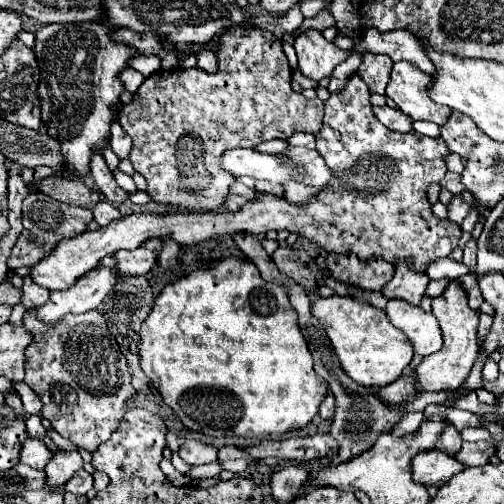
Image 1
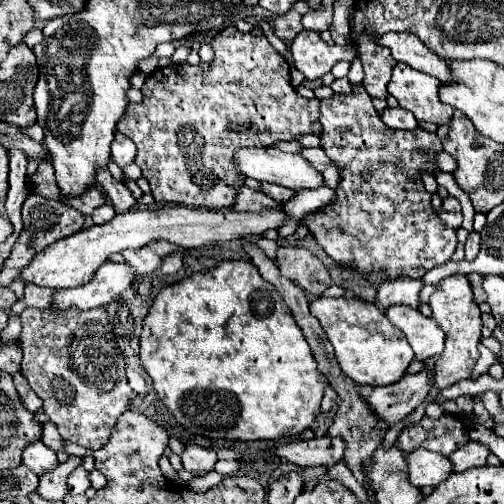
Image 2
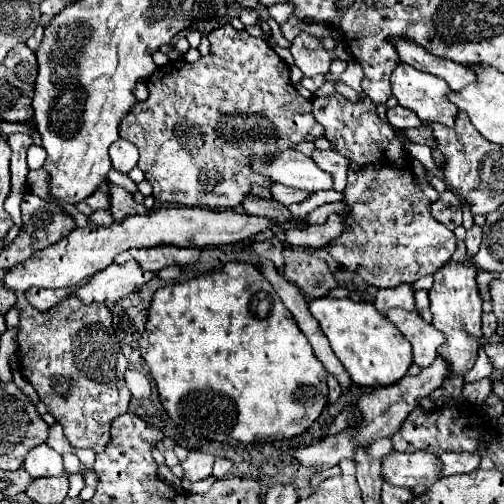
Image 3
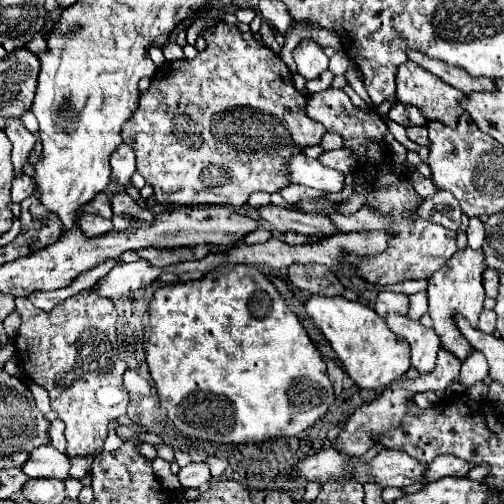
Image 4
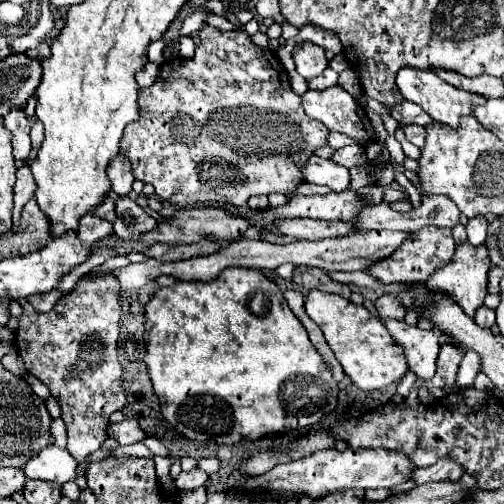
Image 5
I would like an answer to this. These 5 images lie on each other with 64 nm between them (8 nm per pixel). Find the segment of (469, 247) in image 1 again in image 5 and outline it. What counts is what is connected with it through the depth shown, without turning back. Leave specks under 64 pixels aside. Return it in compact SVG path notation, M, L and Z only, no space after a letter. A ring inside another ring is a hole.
M474 216L468 220L466 224L468 230L468 242L474 246L480 246L486 240L486 230L488 230L488 222L484 216Z

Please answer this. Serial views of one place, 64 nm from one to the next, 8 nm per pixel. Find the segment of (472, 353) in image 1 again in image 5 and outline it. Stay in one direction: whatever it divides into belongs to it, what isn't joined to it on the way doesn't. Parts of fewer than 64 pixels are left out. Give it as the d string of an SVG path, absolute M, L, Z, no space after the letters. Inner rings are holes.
M468 240L462 244L456 244L456 252L452 260L448 260L442 268L438 268L426 282L430 290L442 290L448 292L452 298L458 300L458 304L468 312L468 316L474 316L474 310L484 302L486 298L486 284L488 284L488 270L490 270L490 260L488 260L488 248L482 246L472 246Z

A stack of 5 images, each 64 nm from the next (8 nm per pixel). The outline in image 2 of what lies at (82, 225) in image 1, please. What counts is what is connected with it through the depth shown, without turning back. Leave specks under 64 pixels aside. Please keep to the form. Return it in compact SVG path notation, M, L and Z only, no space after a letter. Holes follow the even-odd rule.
M30 194L22 206L24 210L24 230L20 232L10 256L4 260L4 266L8 268L24 268L30 264L32 256L36 256L38 252L42 252L48 244L54 244L56 240L60 238L66 238L74 232L78 232L82 226L84 226L84 214L76 212L74 208L58 202L58 200L46 200L42 196L36 196L36 194Z

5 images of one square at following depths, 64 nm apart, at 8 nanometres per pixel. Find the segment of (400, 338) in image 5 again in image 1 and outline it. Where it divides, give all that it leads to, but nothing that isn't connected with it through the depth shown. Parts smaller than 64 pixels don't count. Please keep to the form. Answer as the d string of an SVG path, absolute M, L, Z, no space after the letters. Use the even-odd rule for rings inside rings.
M390 300L386 314L408 336L416 354L430 356L442 348L442 332L434 314L426 314L422 308L404 304L402 300Z

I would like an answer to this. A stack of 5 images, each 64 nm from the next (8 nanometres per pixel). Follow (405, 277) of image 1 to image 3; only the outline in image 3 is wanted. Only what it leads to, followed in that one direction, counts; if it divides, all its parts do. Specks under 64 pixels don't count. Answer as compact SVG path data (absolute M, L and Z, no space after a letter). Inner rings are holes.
M400 284L396 288L382 288L376 294L374 306L380 314L386 314L392 308L404 308L404 310L414 310L414 292L410 286Z

